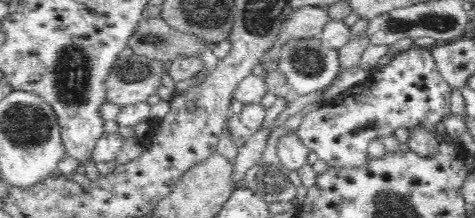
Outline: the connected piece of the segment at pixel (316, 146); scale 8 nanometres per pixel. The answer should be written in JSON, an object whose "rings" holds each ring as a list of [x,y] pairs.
{"rings":[[[413,47],[394,54],[393,60],[375,69],[367,80],[303,115],[294,134],[328,167],[357,169],[369,163],[368,147],[373,139],[394,135],[401,127],[424,127],[440,144],[454,143],[456,140],[451,136],[435,130],[435,125],[451,112],[451,95],[452,87],[437,69],[431,50]]]}

